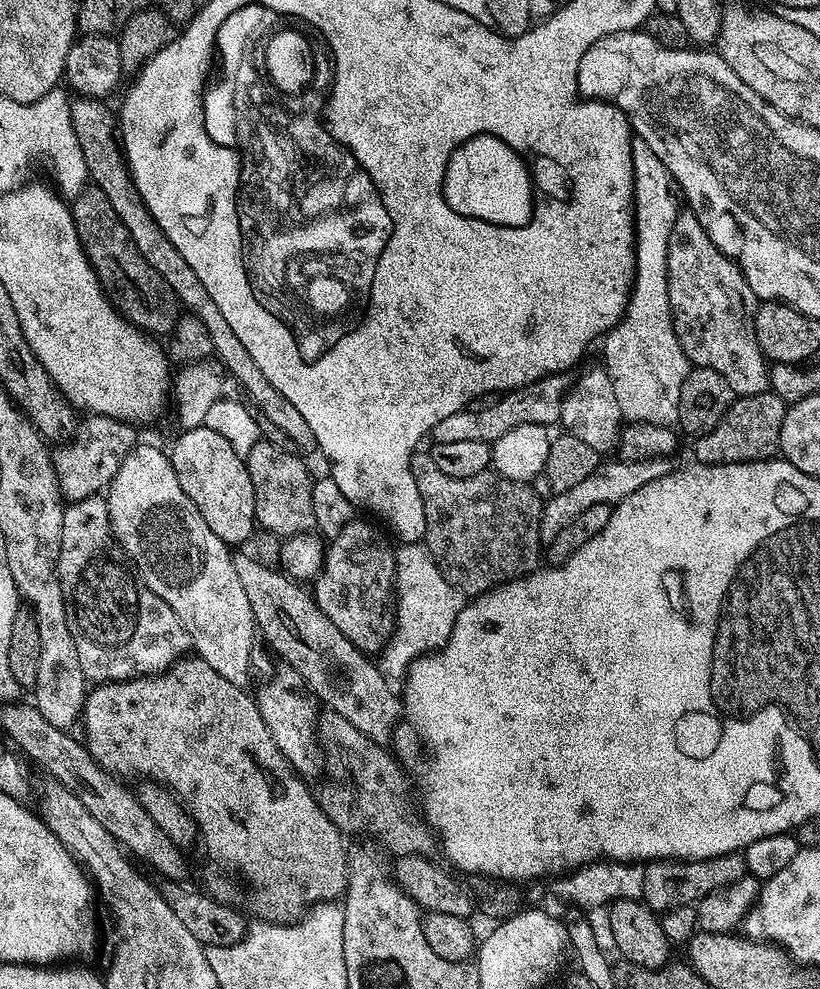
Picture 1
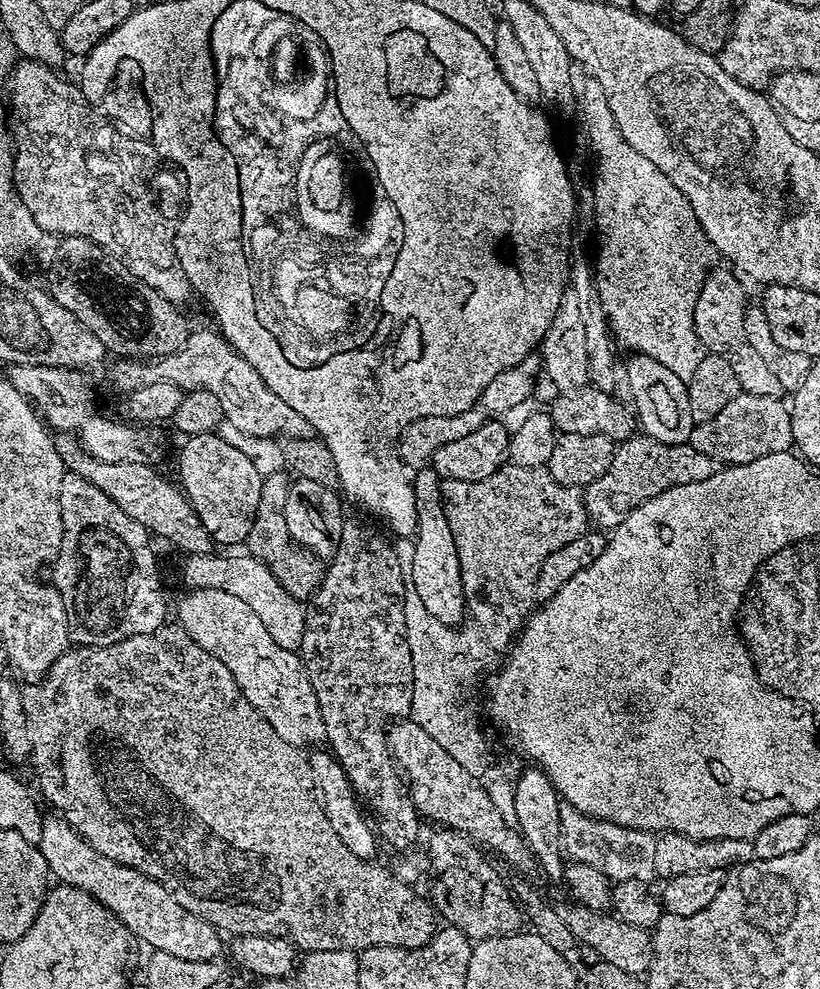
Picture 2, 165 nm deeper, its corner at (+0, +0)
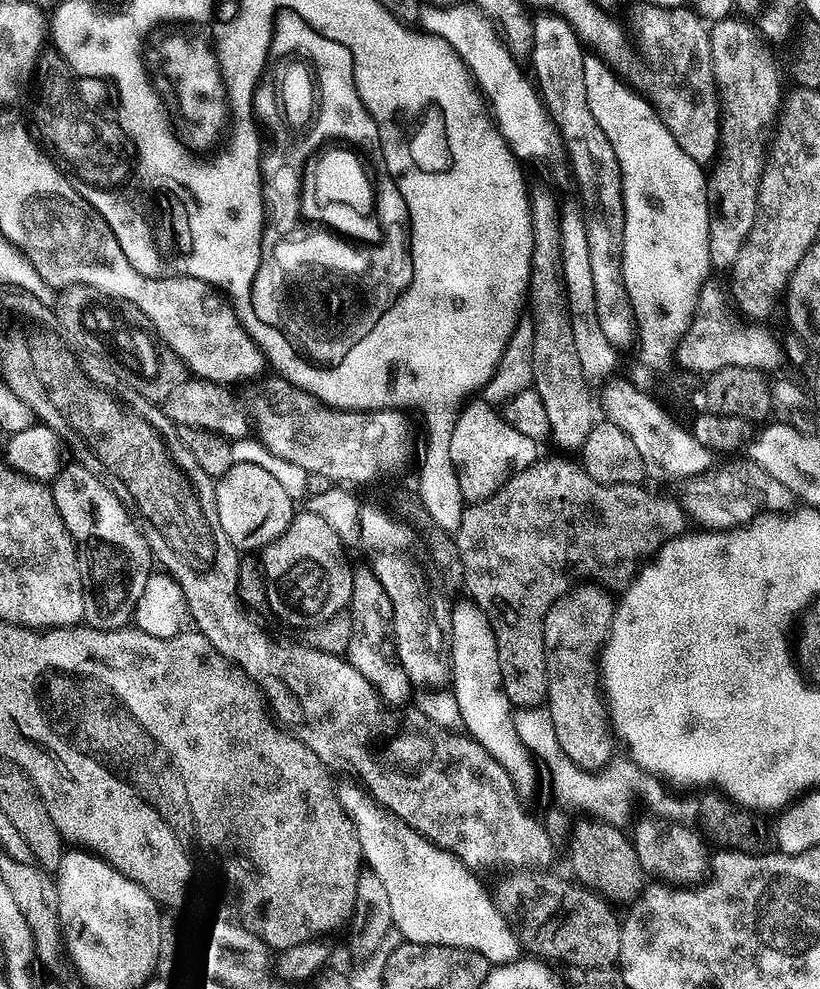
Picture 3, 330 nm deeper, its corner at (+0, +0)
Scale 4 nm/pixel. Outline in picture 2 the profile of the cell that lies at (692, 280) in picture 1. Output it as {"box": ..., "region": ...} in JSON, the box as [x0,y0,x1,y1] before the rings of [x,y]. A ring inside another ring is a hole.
{"box":[692,267,786,397],"region":[[[713,267],[704,277],[704,285],[692,311],[696,339],[699,340],[701,349],[730,362],[734,378],[738,378],[742,392],[783,397],[786,391],[782,383],[770,374],[769,367],[762,362],[754,347],[750,346],[744,329],[746,303],[744,304],[744,288],[740,285],[741,277],[735,271],[724,268]]]}

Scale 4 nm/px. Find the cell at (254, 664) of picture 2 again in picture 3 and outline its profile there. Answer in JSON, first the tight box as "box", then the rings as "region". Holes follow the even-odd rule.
{"box":[336,783,521,966],"region":[[[359,783],[339,785],[336,788],[336,797],[356,832],[363,863],[371,867],[386,886],[393,922],[407,943],[465,948],[482,954],[482,958],[486,958],[492,966],[521,959],[521,944],[507,920],[498,913],[489,891],[487,889],[485,891],[480,885],[477,873],[473,869],[463,864],[452,852],[439,848],[425,836],[418,835],[409,824],[399,820],[393,812],[387,812]]]}

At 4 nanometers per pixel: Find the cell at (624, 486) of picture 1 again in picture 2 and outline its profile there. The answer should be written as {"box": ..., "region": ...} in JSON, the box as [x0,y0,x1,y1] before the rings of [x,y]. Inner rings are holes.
{"box":[583,434,716,530],"region":[[[633,434],[616,444],[616,453],[606,466],[602,478],[594,478],[583,489],[584,509],[593,525],[604,530],[617,528],[642,502],[671,488],[687,488],[694,482],[705,481],[716,471],[716,463],[708,455],[694,450],[689,443],[666,445],[645,434]]]}

